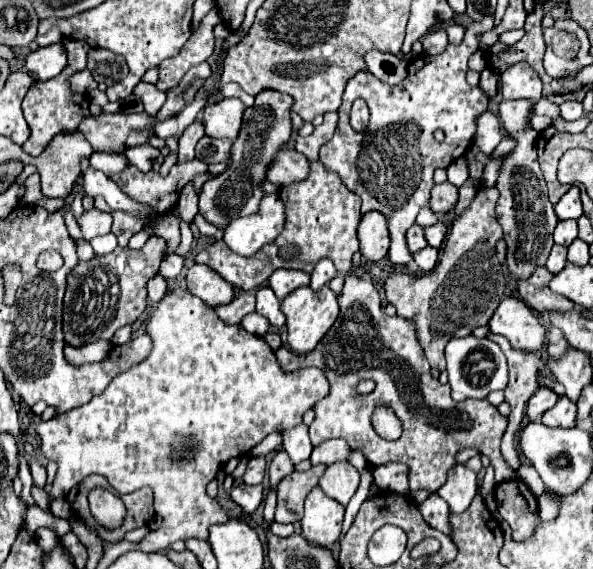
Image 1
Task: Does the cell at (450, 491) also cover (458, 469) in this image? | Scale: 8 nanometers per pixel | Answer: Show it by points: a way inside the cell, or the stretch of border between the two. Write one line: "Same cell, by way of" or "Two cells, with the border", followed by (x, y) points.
Same cell, by way of (457, 485)

